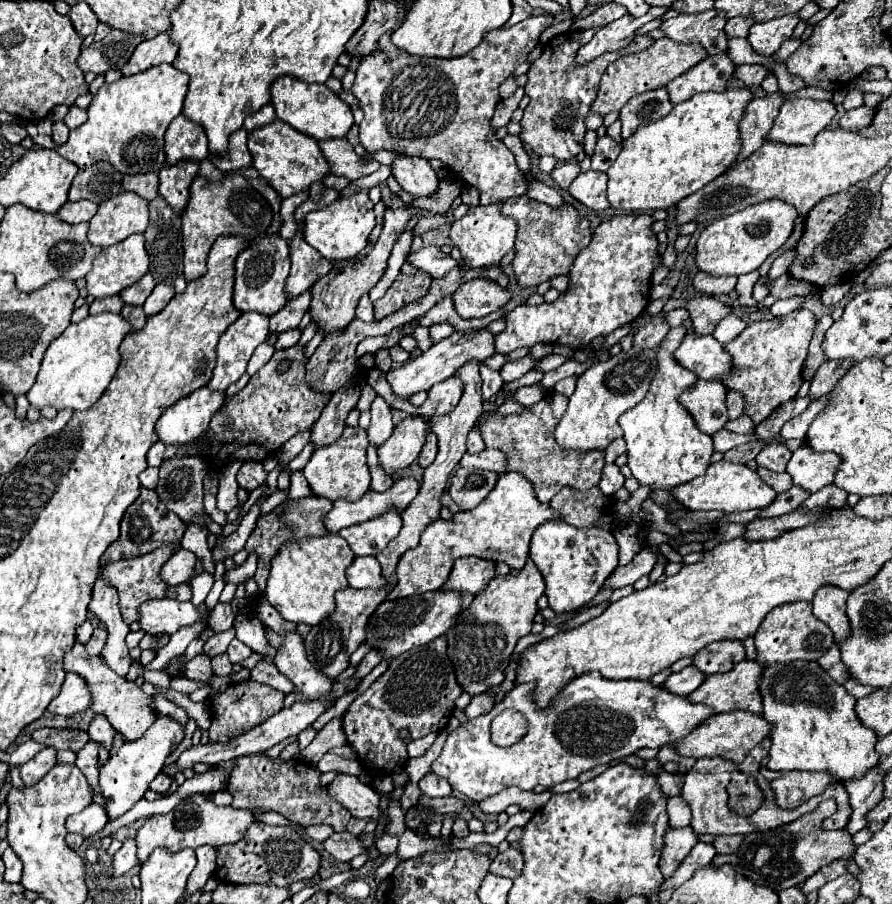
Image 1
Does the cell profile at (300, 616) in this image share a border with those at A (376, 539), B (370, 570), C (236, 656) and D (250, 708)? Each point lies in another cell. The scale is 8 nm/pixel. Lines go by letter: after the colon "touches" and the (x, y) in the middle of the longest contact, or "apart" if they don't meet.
A: touches (347, 544)
B: touches (346, 570)
C: apart
D: apart

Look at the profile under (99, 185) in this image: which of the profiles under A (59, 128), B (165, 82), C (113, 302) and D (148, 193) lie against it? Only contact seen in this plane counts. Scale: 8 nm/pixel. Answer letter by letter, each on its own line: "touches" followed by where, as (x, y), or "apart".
A: apart
B: touches (105, 162)
C: apart
D: touches (120, 183)

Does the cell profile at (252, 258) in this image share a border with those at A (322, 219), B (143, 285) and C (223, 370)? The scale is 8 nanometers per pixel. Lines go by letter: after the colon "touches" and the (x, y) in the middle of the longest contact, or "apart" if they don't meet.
A: apart
B: apart
C: touches (256, 311)

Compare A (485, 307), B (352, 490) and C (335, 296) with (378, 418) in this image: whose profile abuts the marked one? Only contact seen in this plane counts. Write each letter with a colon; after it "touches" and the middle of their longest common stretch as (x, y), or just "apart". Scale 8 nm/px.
A: apart
B: touches (366, 436)
C: apart

